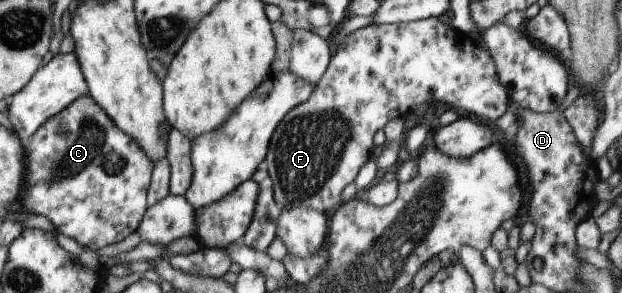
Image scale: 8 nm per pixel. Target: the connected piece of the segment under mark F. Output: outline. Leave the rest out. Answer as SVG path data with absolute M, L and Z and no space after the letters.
M430 17L423 21L400 24L371 24L348 34L337 47L334 56L331 57L328 70L324 73L322 79L318 81L318 84L315 85L310 98L301 105L294 107L289 113L286 113L284 120L280 121L280 125L276 127L276 131L272 135L265 161L268 164L268 176L272 180L276 204L281 209L300 205L316 209L324 214L330 211L330 209L334 211L336 205L341 204L343 189L351 182L355 182L360 169L374 155L375 145L373 138L376 132L380 129L385 129L387 123L393 118L405 118L410 113L410 106L424 105L424 103L436 105L439 111L443 108L455 110L455 113L458 115L474 118L484 124L494 125L503 114L507 113L510 100L507 90L500 84L498 75L496 74L495 62L487 51L480 47L470 36L456 32L452 27L440 23L437 18Z

